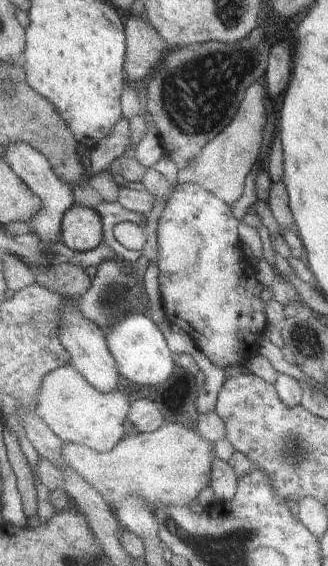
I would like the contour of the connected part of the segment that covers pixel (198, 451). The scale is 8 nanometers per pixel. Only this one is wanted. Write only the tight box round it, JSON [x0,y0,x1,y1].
[61,423,213,507]

